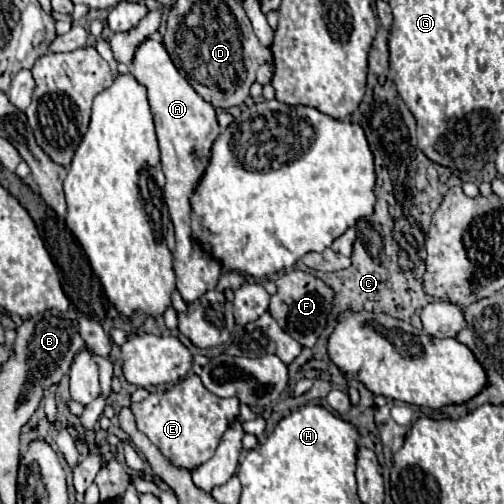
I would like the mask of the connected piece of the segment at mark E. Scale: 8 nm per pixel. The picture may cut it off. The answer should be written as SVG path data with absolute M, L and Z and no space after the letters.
M189 374L181 382L173 384L169 392L151 392L143 402L131 404L131 410L135 414L137 428L169 462L179 468L193 470L215 454L223 432L239 414L239 400L211 394L197 374Z

